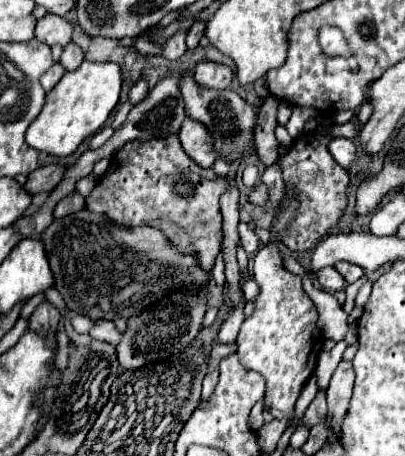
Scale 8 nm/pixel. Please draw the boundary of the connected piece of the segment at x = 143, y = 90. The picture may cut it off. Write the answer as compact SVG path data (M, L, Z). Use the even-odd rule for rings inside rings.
M138 81L138 83L130 89L128 101L130 101L130 105L134 107L134 105L138 105L140 101L144 101L146 95L148 95L148 85L146 85L146 81Z

